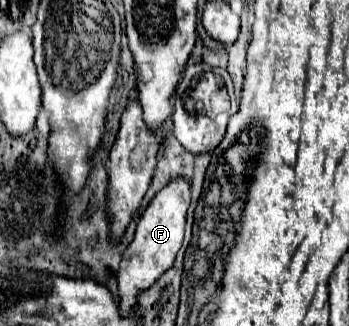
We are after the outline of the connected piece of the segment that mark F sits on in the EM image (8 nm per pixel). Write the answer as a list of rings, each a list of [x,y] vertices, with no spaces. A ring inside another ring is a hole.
[[[182,174],[178,178],[170,178],[170,182],[156,192],[148,208],[142,212],[136,226],[134,240],[128,244],[120,262],[120,270],[118,270],[118,290],[120,290],[122,310],[130,310],[130,306],[136,306],[138,292],[150,288],[160,278],[160,274],[174,264],[176,254],[182,246],[182,238],[184,238],[190,192],[192,192],[192,184],[188,178],[184,178]]]

